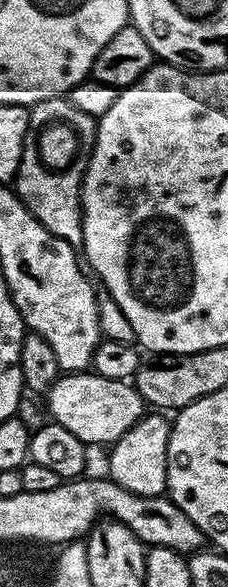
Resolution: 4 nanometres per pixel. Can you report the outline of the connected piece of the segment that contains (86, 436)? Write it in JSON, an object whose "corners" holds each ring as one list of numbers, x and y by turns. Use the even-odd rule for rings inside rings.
{"corners":[[93,370,59,374,58,379,44,396,48,415,68,433,87,445,106,443,113,445,144,414,144,404,133,382,125,379,109,379,95,375],[50,406,50,407,49,407]]}

